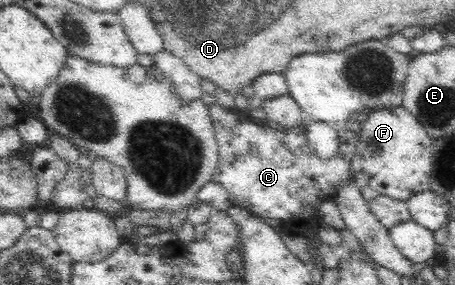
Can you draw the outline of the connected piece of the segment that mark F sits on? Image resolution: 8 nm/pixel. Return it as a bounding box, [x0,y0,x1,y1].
[351,105,434,201]

